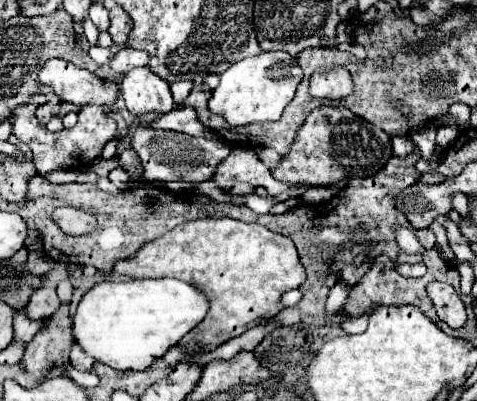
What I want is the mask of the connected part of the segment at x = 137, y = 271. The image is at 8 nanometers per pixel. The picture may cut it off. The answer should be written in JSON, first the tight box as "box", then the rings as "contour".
{"box":[114,217,306,353],"contour":[[[228,217],[180,223],[156,241],[146,243],[134,259],[118,261],[114,273],[144,279],[176,277],[204,291],[210,299],[210,311],[206,319],[180,341],[188,353],[212,351],[250,327],[276,317],[284,309],[282,295],[290,289],[298,289],[306,279],[296,247],[288,237],[262,225]]]}

